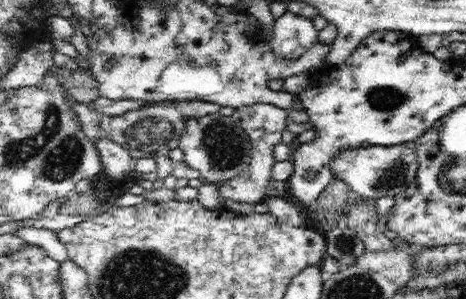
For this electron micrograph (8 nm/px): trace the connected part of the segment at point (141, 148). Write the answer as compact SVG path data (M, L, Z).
M193 100L163 101L156 103L155 106L141 109L141 111L130 111L123 115L105 115L103 112L97 111L92 105L75 101L75 110L77 110L81 123L83 123L85 133L94 143L109 141L121 145L133 158L154 159L167 154L172 148L178 146L181 131L189 118L216 113L220 107L210 102Z

